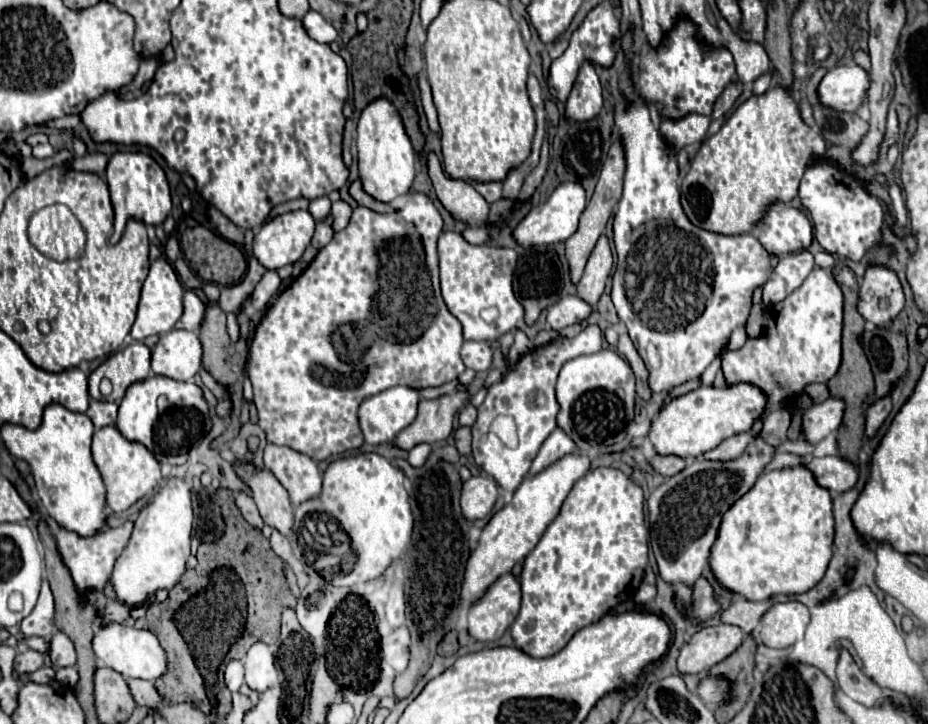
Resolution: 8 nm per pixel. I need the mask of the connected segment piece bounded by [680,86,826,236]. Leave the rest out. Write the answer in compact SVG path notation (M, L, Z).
M776 86L768 90L764 96L754 96L746 100L726 120L726 124L714 136L710 136L704 142L704 146L700 146L696 154L690 158L690 170L680 186L682 192L680 202L684 214L696 226L716 234L726 234L726 236L746 234L758 228L758 224L766 216L766 210L774 202L790 204L796 198L800 178L808 166L808 158L814 152L820 156L826 152L824 138L802 122L800 108L792 96L792 90Z

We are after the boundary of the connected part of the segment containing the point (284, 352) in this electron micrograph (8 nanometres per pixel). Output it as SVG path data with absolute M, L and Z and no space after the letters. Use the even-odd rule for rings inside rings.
M408 194L408 202L402 210L396 210L392 214L378 214L366 206L356 206L352 210L352 218L348 226L334 234L334 238L316 254L316 258L310 262L310 266L278 296L274 306L266 312L260 326L256 328L254 340L252 340L252 360L250 360L250 380L254 386L254 404L258 408L258 424L266 432L268 442L278 446L290 446L302 454L308 454L312 460L320 462L332 454L342 454L346 450L360 448L364 442L362 430L358 426L358 406L364 398L378 394L382 390L388 390L392 386L410 386L410 388L428 388L428 386L440 386L444 382L450 382L458 378L464 372L464 362L460 358L460 348L464 344L462 338L462 326L460 322L450 314L446 308L442 294L440 294L440 282L438 282L438 250L436 242L442 232L442 216L432 204L432 200L424 194Z

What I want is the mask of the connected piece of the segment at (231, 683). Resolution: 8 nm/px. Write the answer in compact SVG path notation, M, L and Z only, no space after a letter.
M230 660L224 670L224 682L230 692L238 692L244 684L244 666L240 660Z

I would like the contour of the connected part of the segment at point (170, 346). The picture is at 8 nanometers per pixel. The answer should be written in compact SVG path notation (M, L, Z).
M170 330L160 336L152 350L152 372L172 380L190 380L200 368L202 346L198 334Z

